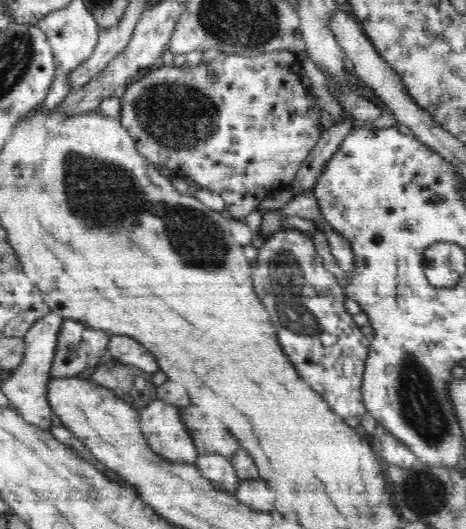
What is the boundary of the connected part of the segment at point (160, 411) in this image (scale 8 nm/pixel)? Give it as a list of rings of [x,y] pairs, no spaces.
[[[154,398],[139,410],[138,419],[152,451],[170,462],[194,465],[200,454],[180,417],[180,409]]]

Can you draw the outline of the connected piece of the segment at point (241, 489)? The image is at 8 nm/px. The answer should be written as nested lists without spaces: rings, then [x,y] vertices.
[[[260,478],[241,480],[234,496],[241,504],[255,511],[269,513],[275,510],[275,490]]]

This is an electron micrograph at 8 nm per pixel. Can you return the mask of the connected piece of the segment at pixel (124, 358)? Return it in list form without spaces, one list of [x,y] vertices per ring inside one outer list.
[[[118,334],[110,335],[107,350],[112,353],[113,359],[121,364],[134,366],[152,374],[159,370],[154,356],[148,350],[144,350],[144,346],[134,338]]]

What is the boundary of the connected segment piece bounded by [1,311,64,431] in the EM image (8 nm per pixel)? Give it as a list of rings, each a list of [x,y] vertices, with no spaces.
[[[50,311],[46,316],[38,319],[28,329],[24,337],[25,358],[12,373],[6,375],[6,379],[1,384],[2,392],[7,396],[9,403],[22,415],[24,420],[42,430],[50,431],[52,424],[52,407],[47,399],[47,384],[51,380],[51,367],[58,344],[58,332],[64,318]]]

